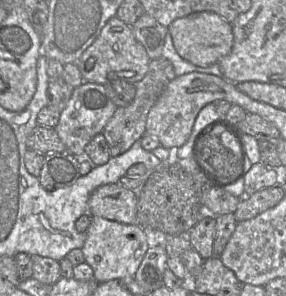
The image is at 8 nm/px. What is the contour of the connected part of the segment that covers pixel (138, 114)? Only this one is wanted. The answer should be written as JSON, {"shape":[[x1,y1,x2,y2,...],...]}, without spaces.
{"shape":[[164,57,150,60,148,71,142,80,137,82,136,94,131,104,117,107,114,115,104,127,104,135,111,157,116,157,126,152,134,142,140,140,146,131,146,121,151,107,155,104,165,86,176,77,173,65]]}

